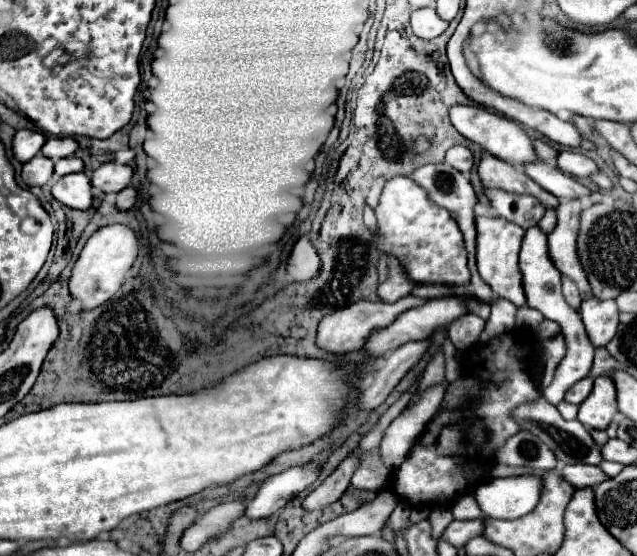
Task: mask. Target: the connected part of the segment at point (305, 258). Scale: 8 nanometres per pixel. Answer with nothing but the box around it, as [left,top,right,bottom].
[286,237,320,281]

